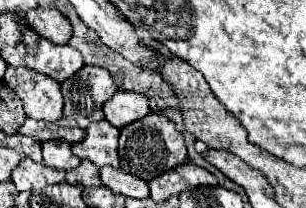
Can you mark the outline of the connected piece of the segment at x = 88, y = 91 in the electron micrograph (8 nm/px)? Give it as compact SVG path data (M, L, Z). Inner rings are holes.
M83 66L73 78L61 84L65 116L73 118L81 130L103 120L103 104L117 92L111 74L99 66Z

